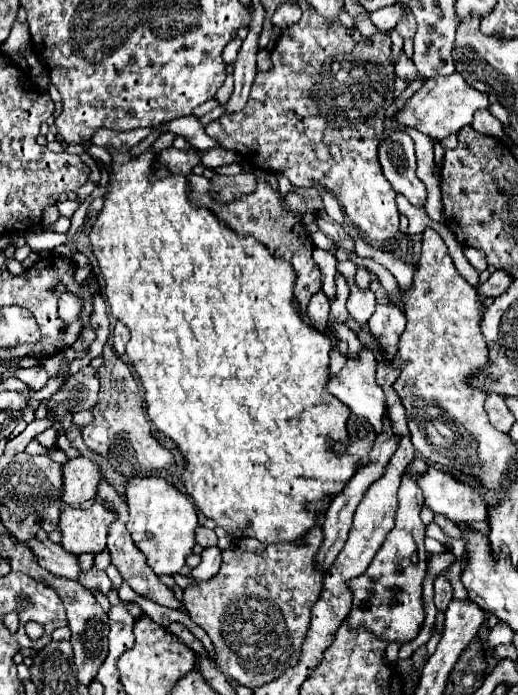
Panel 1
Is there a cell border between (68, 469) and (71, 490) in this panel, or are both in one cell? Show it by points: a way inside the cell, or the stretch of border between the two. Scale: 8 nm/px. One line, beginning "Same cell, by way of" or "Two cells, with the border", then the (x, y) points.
Same cell, by way of (69, 480)

